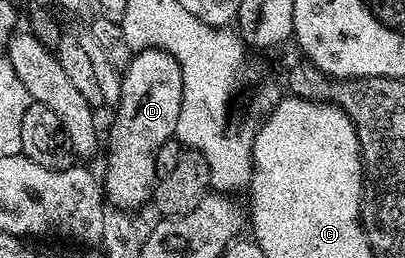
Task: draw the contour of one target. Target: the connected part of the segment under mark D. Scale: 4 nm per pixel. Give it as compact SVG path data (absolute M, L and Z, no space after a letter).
M142 48L121 77L117 117L109 128L109 161L105 164L103 192L115 208L134 210L150 203L159 179L155 154L163 142L174 139L175 122L183 106L183 70L171 54L158 48Z

